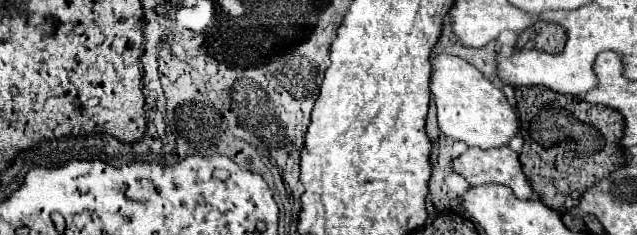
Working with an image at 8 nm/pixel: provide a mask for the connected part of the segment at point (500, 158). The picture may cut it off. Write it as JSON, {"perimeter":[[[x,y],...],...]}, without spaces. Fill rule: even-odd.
{"perimeter":[[[509,146],[479,150],[469,148],[465,154],[453,160],[453,170],[461,174],[471,186],[477,184],[503,184],[509,186],[517,198],[525,200],[531,196],[531,186],[523,174],[519,154]]]}

